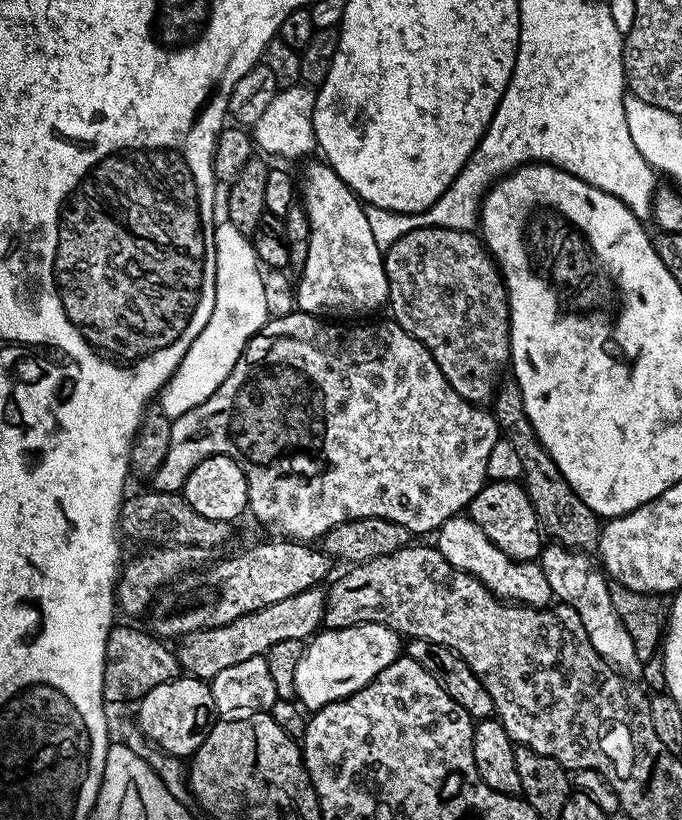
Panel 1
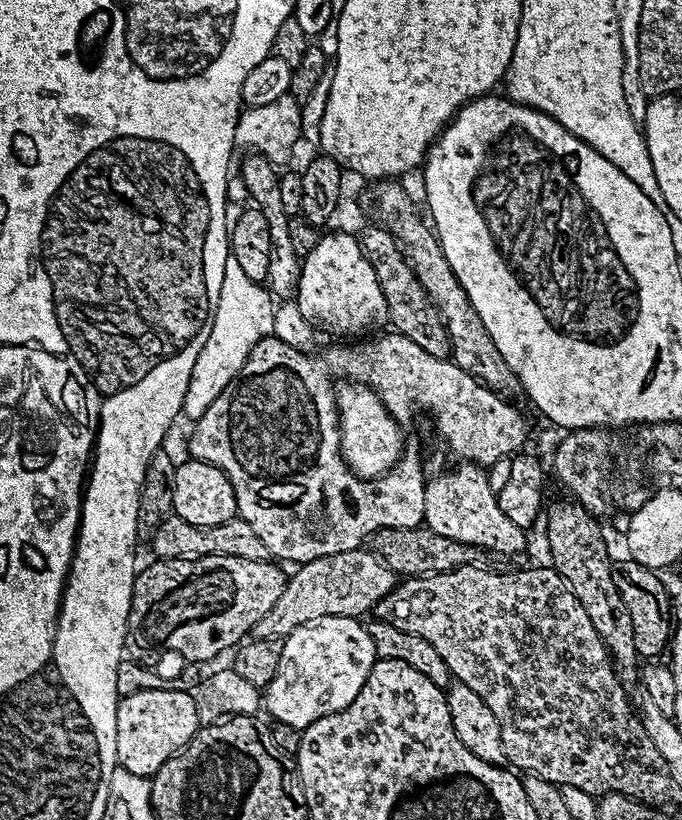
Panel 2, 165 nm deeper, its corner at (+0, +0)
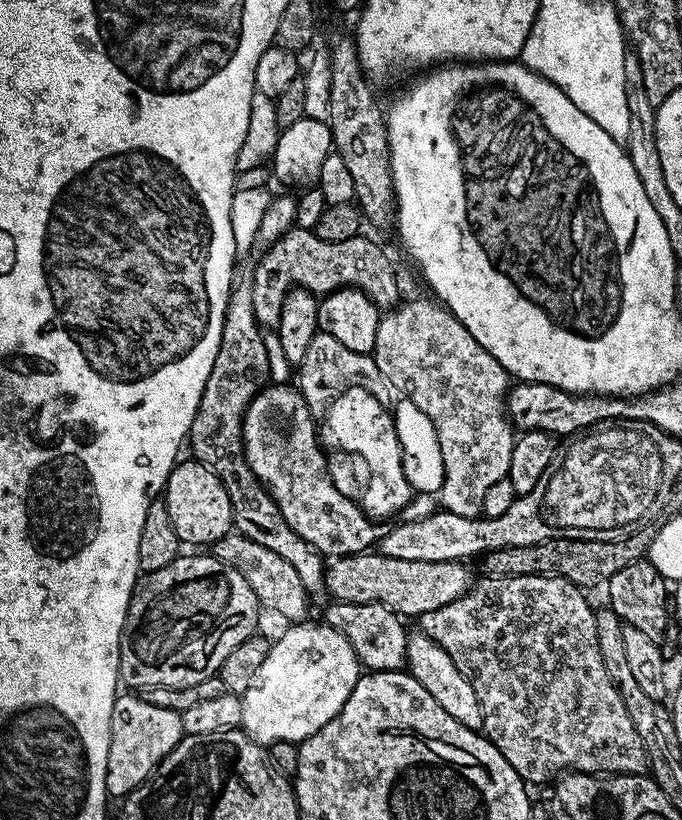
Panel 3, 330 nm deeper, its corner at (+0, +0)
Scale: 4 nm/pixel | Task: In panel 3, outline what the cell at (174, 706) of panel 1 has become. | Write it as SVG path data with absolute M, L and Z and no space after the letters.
M136 694L117 695L110 718L110 750L106 762L106 790L109 797L123 798L133 792L142 781L149 779L170 750L178 746L186 733L182 715L164 704L139 700Z

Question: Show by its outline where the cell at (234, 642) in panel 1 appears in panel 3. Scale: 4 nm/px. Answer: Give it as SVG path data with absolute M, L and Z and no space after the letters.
M369 550L355 556L338 556L326 568L326 592L342 604L384 604L401 617L419 618L454 598L462 598L474 583L469 565L463 560L446 562L406 562Z

